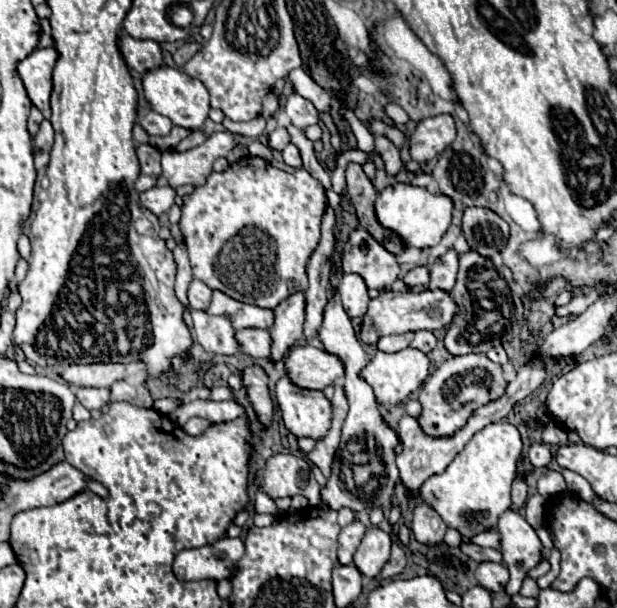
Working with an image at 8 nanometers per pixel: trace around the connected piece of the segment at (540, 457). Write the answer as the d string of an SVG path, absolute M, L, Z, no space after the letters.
M532 444L528 450L528 460L534 468L546 468L552 462L552 452L546 444Z

